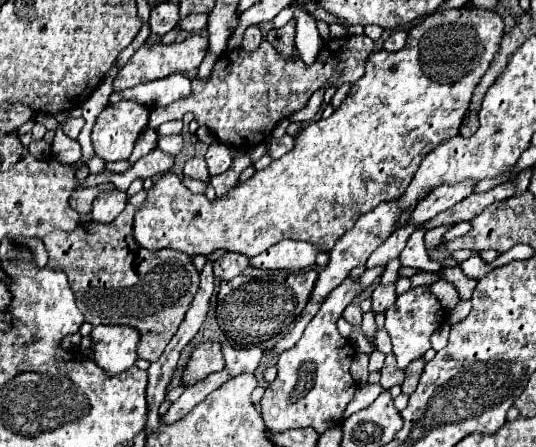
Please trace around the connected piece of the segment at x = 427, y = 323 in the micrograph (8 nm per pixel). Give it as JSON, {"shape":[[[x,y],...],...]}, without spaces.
{"shape":[[[410,288],[408,292],[400,294],[396,302],[386,312],[386,330],[392,340],[392,352],[398,360],[398,368],[406,368],[412,360],[426,354],[430,348],[430,336],[432,332],[444,322],[444,312],[436,296],[430,292],[430,288]]]}

